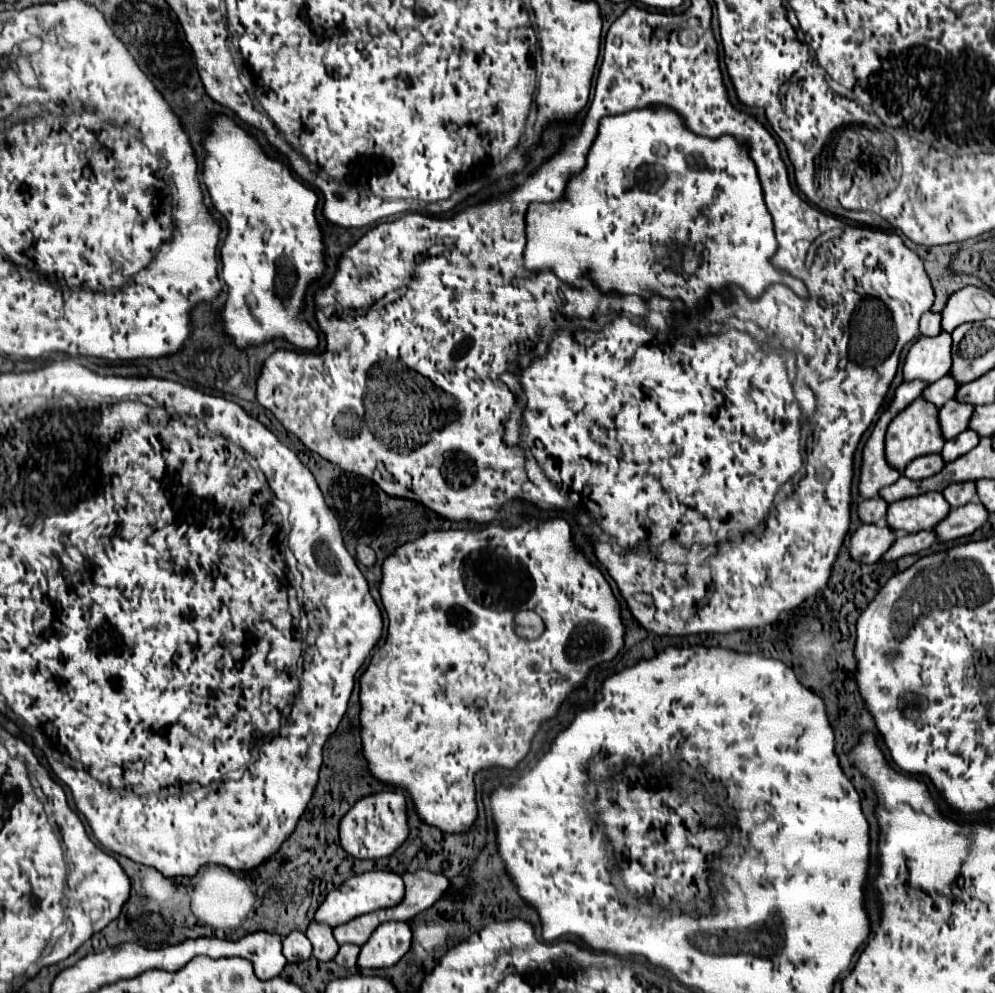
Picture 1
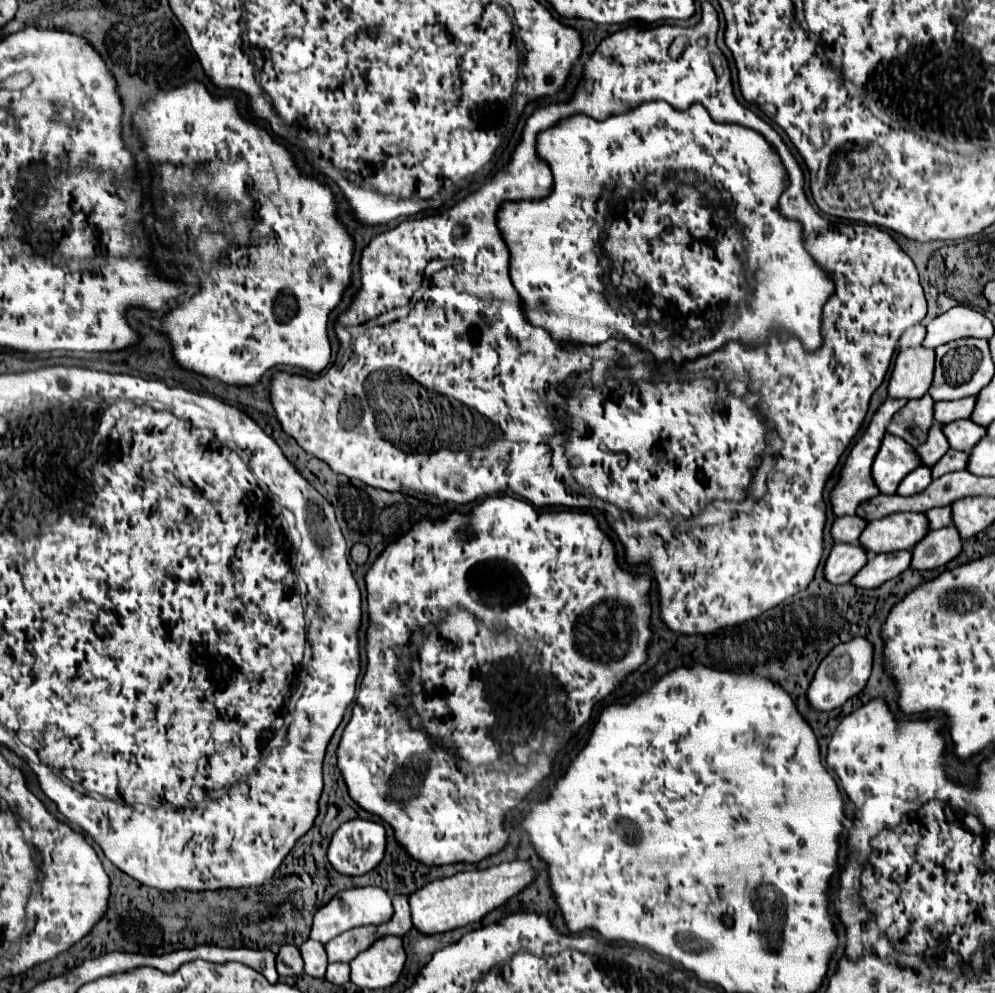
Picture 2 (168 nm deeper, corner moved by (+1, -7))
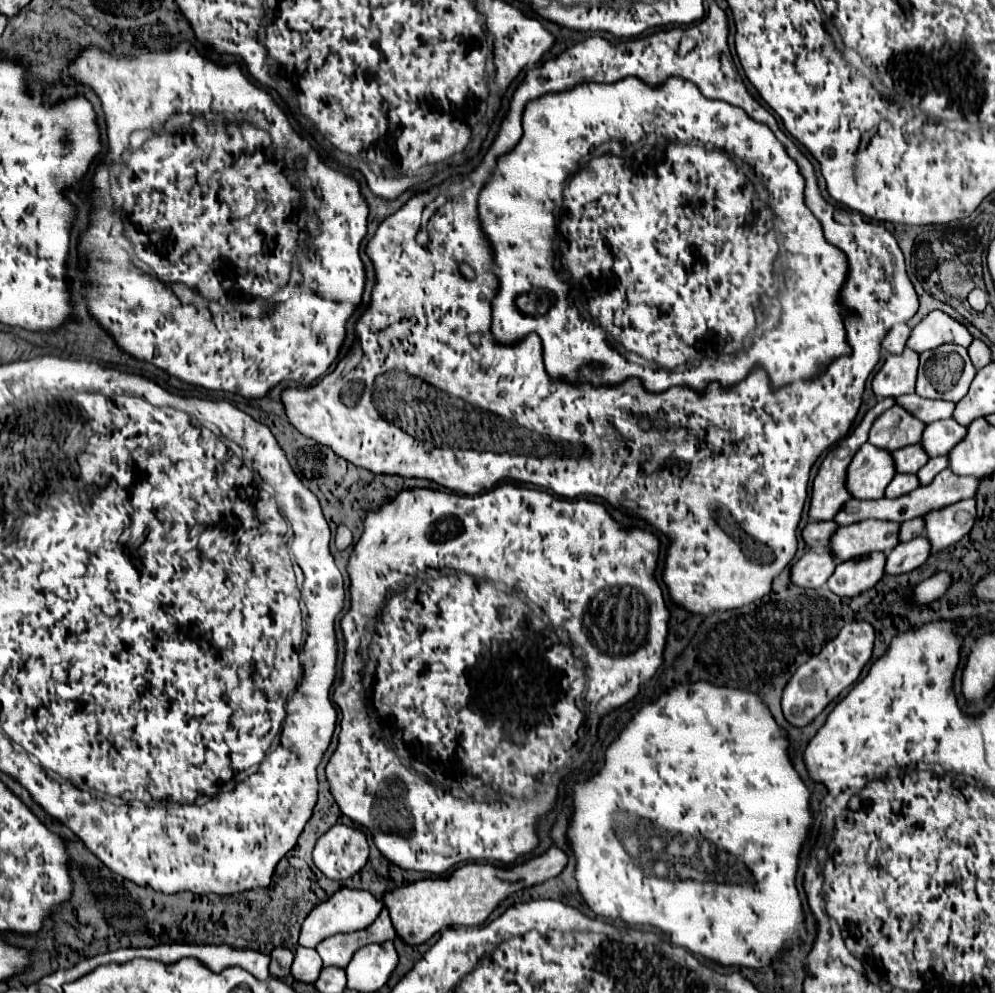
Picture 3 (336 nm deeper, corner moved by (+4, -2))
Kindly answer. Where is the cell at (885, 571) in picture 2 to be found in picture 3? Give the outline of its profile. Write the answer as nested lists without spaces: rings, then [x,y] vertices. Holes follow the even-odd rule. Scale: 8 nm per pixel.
[[[871,553],[859,559],[837,563],[835,573],[827,581],[827,585],[841,597],[855,597],[871,589],[883,577],[885,561],[885,553]]]

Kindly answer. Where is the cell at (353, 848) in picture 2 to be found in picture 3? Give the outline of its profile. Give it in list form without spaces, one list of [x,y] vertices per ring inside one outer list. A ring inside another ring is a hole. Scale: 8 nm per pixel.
[[[337,823],[319,837],[313,849],[315,865],[329,879],[349,879],[365,867],[369,859],[369,843],[365,831]]]

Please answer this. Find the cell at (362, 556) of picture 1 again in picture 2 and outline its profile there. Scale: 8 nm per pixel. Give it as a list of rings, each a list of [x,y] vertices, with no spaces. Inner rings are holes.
[[[354,544],[352,550],[350,550],[350,558],[352,558],[356,564],[364,564],[366,558],[368,558],[368,546],[366,546],[366,544]]]

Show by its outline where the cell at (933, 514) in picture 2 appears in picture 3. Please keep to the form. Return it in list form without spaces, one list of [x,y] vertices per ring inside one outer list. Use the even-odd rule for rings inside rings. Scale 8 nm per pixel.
[[[923,517],[903,523],[899,531],[899,541],[911,541],[913,537],[919,537],[919,535],[923,535]]]

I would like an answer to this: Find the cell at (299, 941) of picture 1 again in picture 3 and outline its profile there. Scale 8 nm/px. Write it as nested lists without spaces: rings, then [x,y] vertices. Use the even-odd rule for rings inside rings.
[[[277,947],[271,951],[271,965],[269,971],[273,977],[285,977],[291,973],[293,953],[287,947]]]

